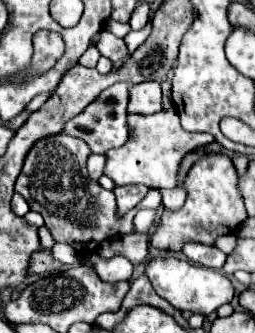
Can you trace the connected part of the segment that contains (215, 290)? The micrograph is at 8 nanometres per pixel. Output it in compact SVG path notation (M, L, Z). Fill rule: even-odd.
M174 256L150 258L146 262L146 276L152 282L156 294L160 298L168 300L174 308L198 312L198 314L204 314L204 316L212 314L222 304L228 304L232 300L232 296L234 296L232 282L228 280L228 276L224 272L208 270L208 268L202 268L202 266L192 264L188 260L174 258Z

